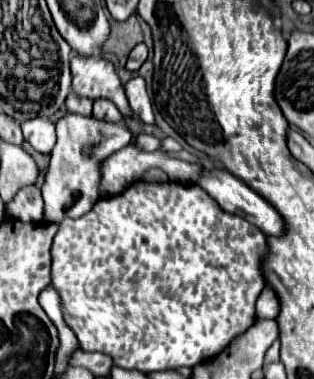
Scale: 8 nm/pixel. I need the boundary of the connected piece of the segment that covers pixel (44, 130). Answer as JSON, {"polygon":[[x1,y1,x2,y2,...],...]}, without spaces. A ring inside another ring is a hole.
{"polygon":[[35,117,35,119,27,119,21,123,23,129,23,137,25,141,31,143,31,147,39,153,49,155,55,141,57,141,57,133,55,133,55,123,47,117]]}

